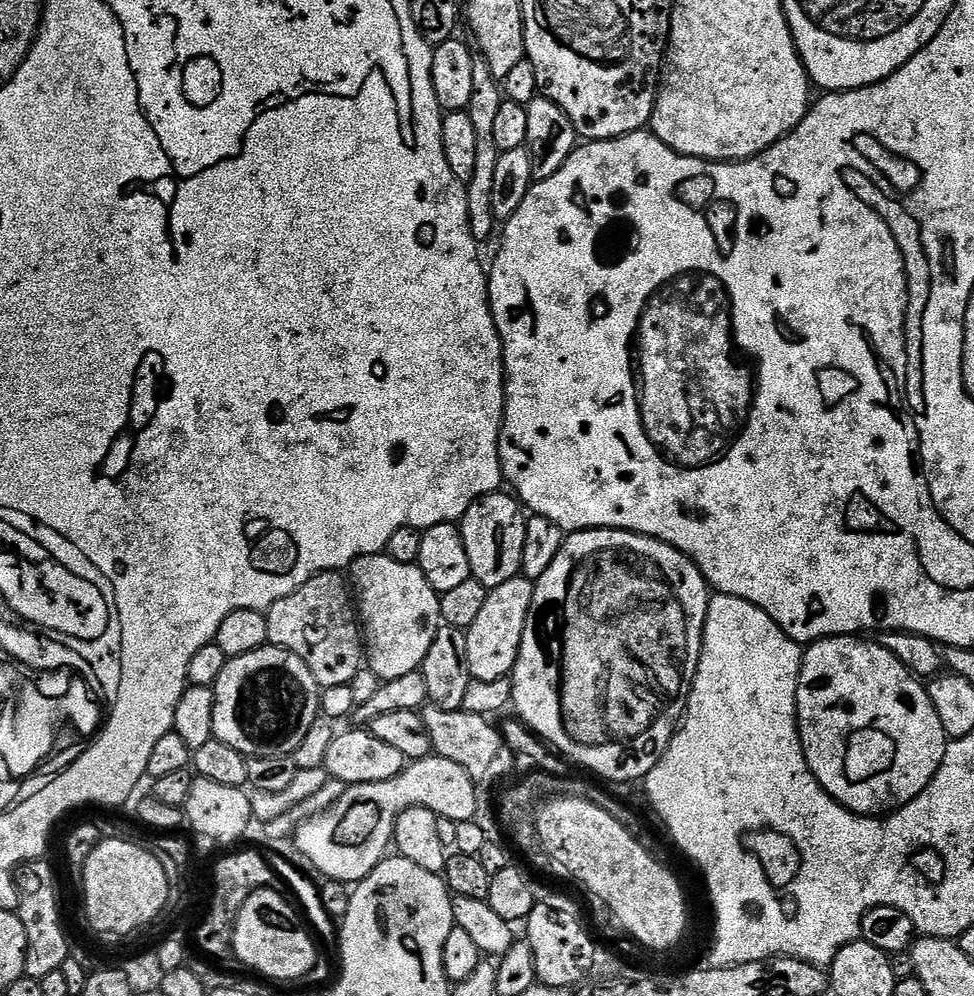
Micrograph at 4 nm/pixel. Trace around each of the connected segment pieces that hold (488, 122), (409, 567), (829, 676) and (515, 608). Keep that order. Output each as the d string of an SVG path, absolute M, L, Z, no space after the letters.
M474 55L474 91L470 97L470 122L474 122L474 131L478 134L478 162L474 166L474 178L466 181L468 190L468 225L472 235L477 241L484 239L492 232L492 227L498 224L495 214L490 206L490 190L494 187L494 166L498 166L500 151L494 146L494 121L498 115L498 106L502 106L505 97L502 95L501 81L494 78L486 58L482 55Z
M377 554L375 556L359 556L357 560L350 566L351 583L354 585L354 600L358 605L358 619L362 625L362 635L366 645L366 664L374 670L374 674L378 674L381 682L393 680L394 678L402 678L402 674L410 674L417 671L423 665L426 658L426 650L430 650L430 642L434 642L434 634L438 634L438 630L442 627L440 618L440 596L430 586L430 582L426 582L426 574L422 574L422 570L416 564L407 564L406 562L398 562L394 557L387 554Z
M859 635L825 636L823 640L817 640L804 648L804 661L800 667L800 681L796 691L796 721L804 741L806 762L810 766L814 778L818 778L822 790L826 790L826 794L830 794L833 800L838 801L843 808L848 808L852 812L858 813L859 816L880 818L885 814L895 812L897 808L905 808L911 800L918 798L918 794L922 794L922 790L926 790L926 786L936 777L942 766L942 758L946 754L949 739L942 730L938 710L934 710L934 702L928 697L927 687L910 669L902 666L902 662L898 662L898 658L894 654L890 654L890 650L886 650L878 642L872 641L871 644L868 640L871 639L861 638Z
M523 575L516 576L510 582L502 582L502 586L489 591L486 606L482 606L482 611L478 614L478 619L474 621L474 626L466 630L468 633L466 654L473 680L494 682L494 678L502 678L511 673L518 658L518 650L533 598L533 581Z

